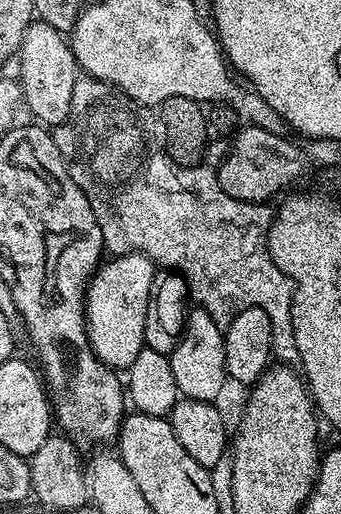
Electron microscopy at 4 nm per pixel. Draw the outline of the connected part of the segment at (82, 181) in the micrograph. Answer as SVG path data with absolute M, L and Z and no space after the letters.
M83 73L81 76L75 77L74 87L72 88L72 100L70 101L70 116L64 121L57 123L52 130L54 143L56 148L60 148L62 159L66 162L68 168L68 176L72 176L72 180L76 180L76 184L84 192L84 196L88 200L88 204L92 204L92 212L96 216L96 224L100 224L100 232L102 233L103 247L111 255L120 254L142 254L154 263L155 267L165 269L170 272L177 272L186 279L186 288L191 299L194 298L201 309L208 312L208 316L212 316L212 320L216 320L219 324L231 322L233 318L240 312L244 312L244 308L264 308L264 312L268 312L268 320L272 320L272 354L279 363L294 364L298 362L298 350L296 349L296 336L292 332L292 324L290 323L290 309L292 308L292 283L290 279L284 276L284 272L280 272L280 268L276 268L276 264L270 259L270 253L266 251L266 231L270 228L271 211L265 205L255 204L253 202L241 202L232 196L228 196L222 191L217 184L210 184L206 194L201 194L198 190L193 190L184 179L181 178L179 167L170 161L170 155L163 149L154 150L154 140L160 134L160 118L151 107L143 106L129 98L125 94L119 92L108 82L101 82L98 78L93 78L91 74Z

